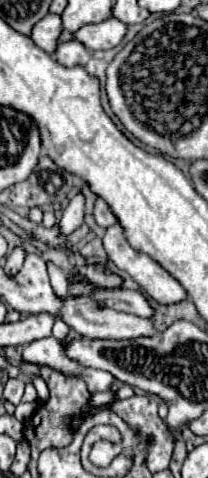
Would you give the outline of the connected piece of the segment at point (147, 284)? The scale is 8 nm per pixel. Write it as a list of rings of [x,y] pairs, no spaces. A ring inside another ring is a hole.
[[[113,225],[113,227],[109,227],[109,229],[105,231],[103,245],[105,245],[105,251],[107,251],[109,259],[111,259],[119,269],[123,269],[125,273],[129,273],[129,275],[143,287],[143,291],[145,291],[151,299],[155,299],[159,305],[173,305],[173,303],[181,303],[181,301],[187,299],[187,291],[181,287],[181,283],[179,283],[175,277],[171,277],[155,259],[151,259],[149,255],[145,255],[145,253],[133,249],[133,247],[127,243],[127,239],[125,239],[125,235],[123,235],[123,229],[121,229],[119,225]]]

